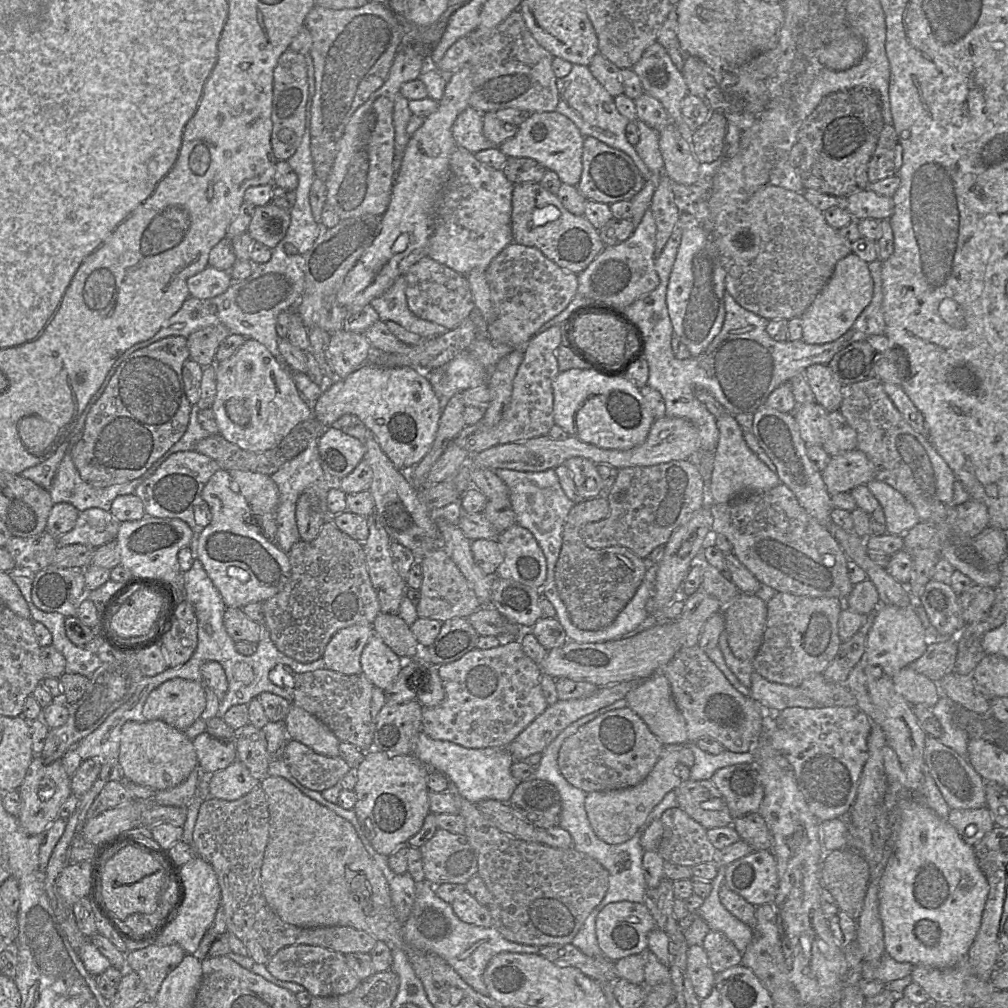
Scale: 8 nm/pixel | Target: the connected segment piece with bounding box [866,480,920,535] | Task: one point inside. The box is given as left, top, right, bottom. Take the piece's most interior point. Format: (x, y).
(900, 515)

